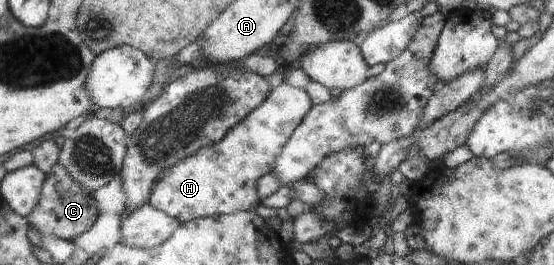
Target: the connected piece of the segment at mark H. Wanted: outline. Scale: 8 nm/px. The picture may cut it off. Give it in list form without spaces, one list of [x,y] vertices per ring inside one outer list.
[[[285,82],[271,90],[265,103],[255,108],[245,120],[226,136],[193,155],[173,164],[155,185],[147,203],[170,214],[180,224],[202,217],[223,216],[241,210],[255,211],[261,204],[258,189],[260,178],[274,171],[276,160],[290,137],[309,113],[313,102],[305,89]]]

